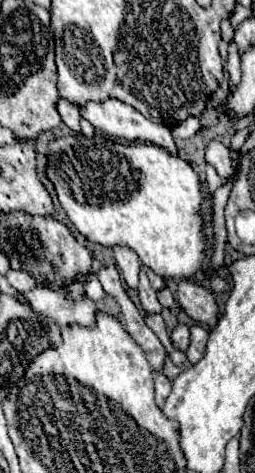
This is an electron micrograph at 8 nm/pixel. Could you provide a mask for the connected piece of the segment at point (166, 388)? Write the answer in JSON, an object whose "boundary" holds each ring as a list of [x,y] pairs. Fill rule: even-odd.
{"boundary":[[[156,372],[156,374],[154,374],[154,384],[156,384],[156,404],[162,408],[162,406],[164,406],[164,400],[166,400],[168,394],[170,394],[172,382],[170,382],[162,372]]]}

